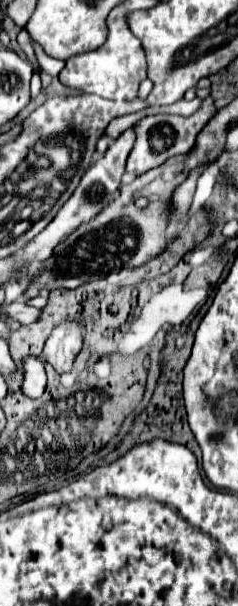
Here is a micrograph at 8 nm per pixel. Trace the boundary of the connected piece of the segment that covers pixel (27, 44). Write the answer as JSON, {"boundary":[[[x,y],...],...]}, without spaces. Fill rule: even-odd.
{"boundary":[[[22,29],[21,32],[19,33],[17,37],[18,43],[21,47],[21,49],[25,52],[27,58],[29,59],[30,63],[33,66],[37,66],[34,69],[35,73],[41,73],[41,68],[40,65],[37,61],[36,55],[34,53],[34,48],[33,48],[33,39],[29,35],[29,33],[26,31],[26,29]]]}

